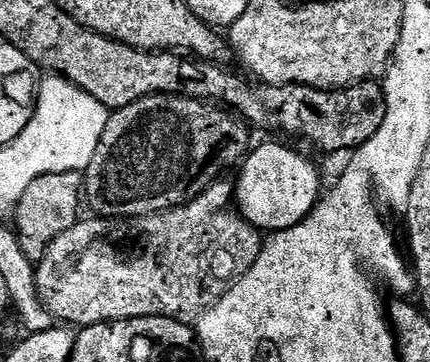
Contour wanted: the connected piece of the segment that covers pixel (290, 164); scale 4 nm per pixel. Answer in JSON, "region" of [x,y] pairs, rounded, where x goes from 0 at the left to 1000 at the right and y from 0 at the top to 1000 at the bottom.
{"region":[[[628,390],[621,395],[621,401],[609,401],[602,406],[600,414],[598,412],[600,403],[588,414],[588,420],[579,425],[579,431],[570,436],[570,442],[560,448],[558,456],[558,470],[563,467],[563,481],[558,481],[553,489],[553,522],[549,511],[551,586],[563,591],[563,602],[567,602],[567,608],[577,613],[577,619],[588,622],[591,630],[602,638],[644,638],[651,633],[667,633],[670,627],[688,627],[688,616],[698,616],[700,610],[705,610],[705,605],[730,580],[730,569],[737,566],[744,552],[744,530],[740,533],[740,519],[747,517],[749,500],[744,492],[740,492],[740,467],[735,459],[728,456],[726,448],[719,445],[716,436],[700,434],[700,428],[693,425],[688,414],[672,412],[672,406],[665,401],[644,401],[644,395],[637,390]]]}

